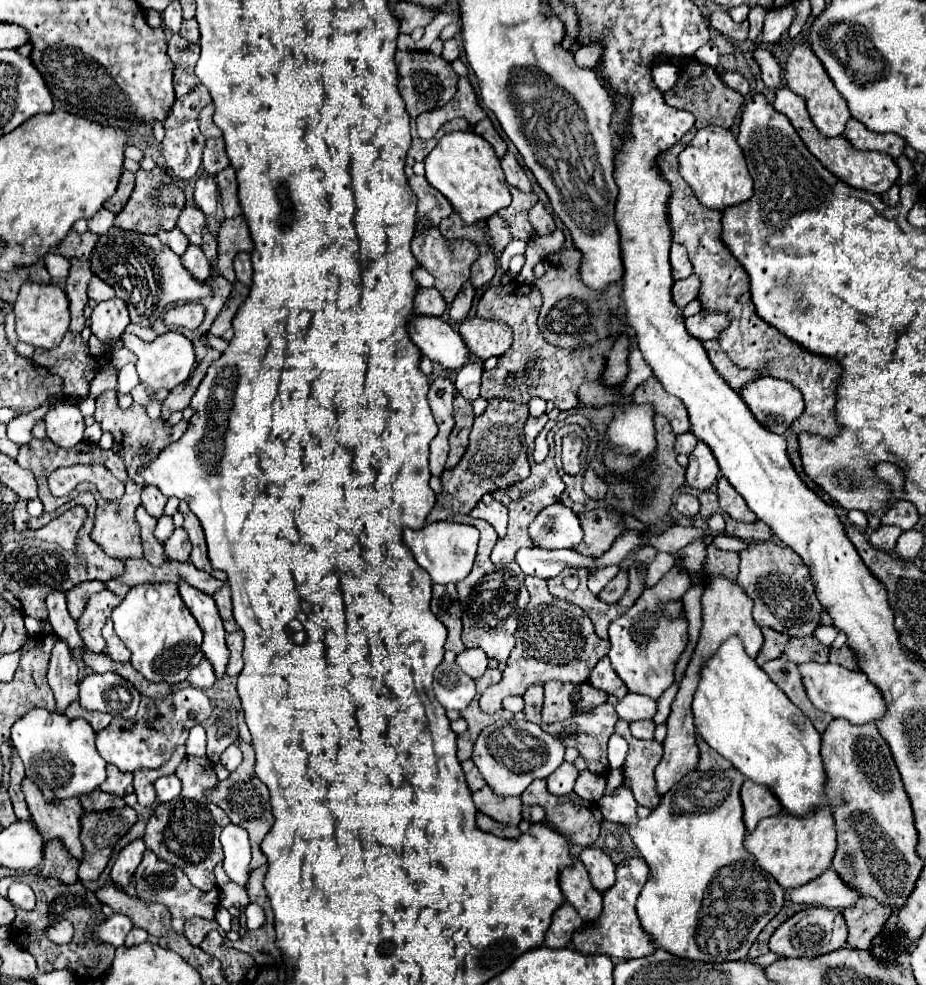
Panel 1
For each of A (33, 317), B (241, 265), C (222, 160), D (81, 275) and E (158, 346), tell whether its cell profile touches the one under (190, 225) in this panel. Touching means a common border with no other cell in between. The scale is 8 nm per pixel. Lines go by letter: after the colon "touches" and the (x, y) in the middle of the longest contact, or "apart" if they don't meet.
A: apart
B: apart
C: apart
D: apart
E: apart

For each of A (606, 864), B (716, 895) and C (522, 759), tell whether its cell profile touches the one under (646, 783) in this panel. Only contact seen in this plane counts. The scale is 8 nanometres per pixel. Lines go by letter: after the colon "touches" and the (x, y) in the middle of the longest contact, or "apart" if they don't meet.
A: apart
B: touches (631, 793)
C: apart

